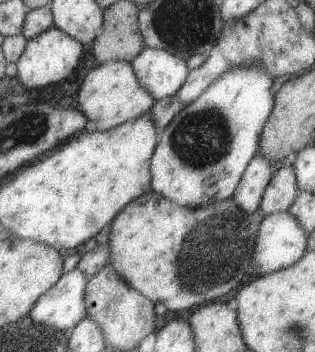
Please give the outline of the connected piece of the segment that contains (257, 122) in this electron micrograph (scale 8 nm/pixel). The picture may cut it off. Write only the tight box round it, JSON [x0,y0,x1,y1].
[151,65,279,209]

